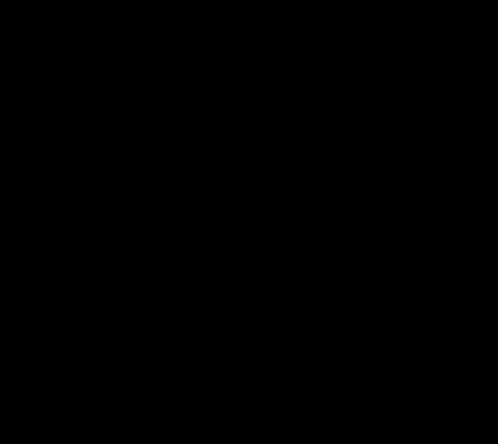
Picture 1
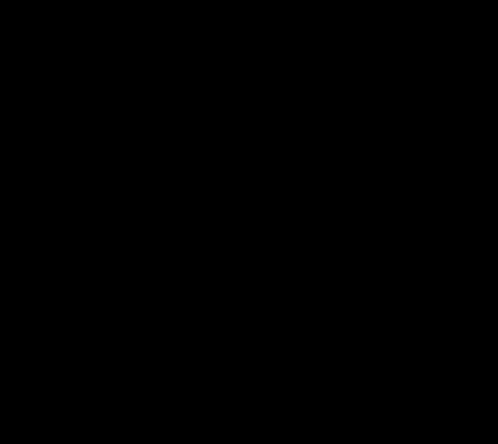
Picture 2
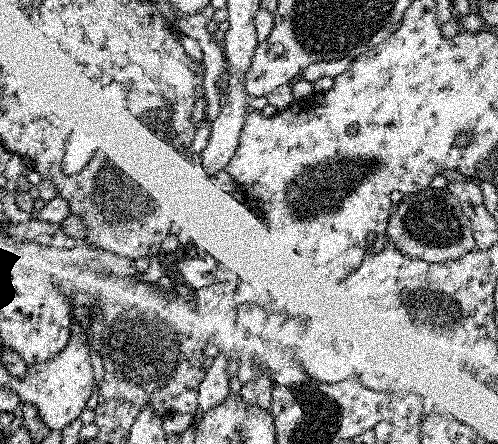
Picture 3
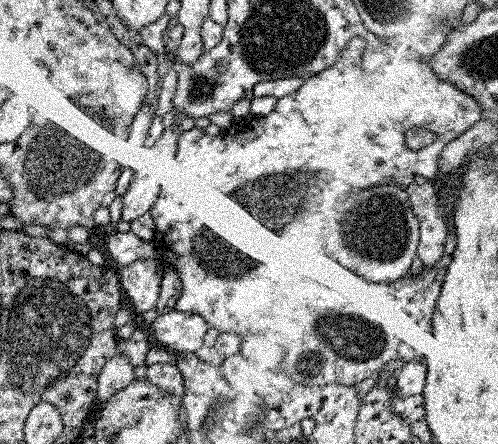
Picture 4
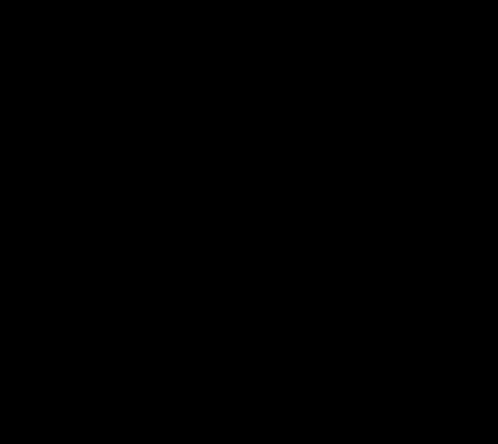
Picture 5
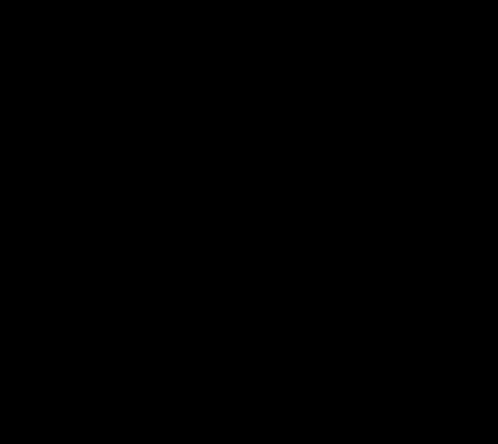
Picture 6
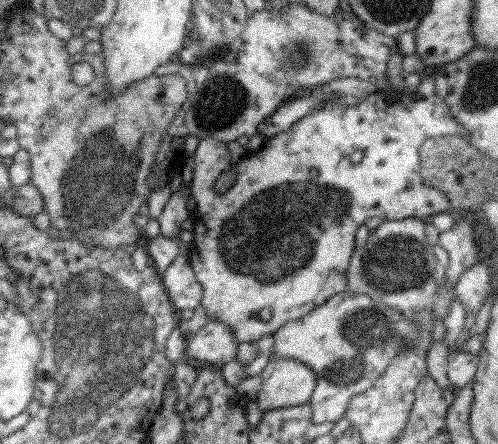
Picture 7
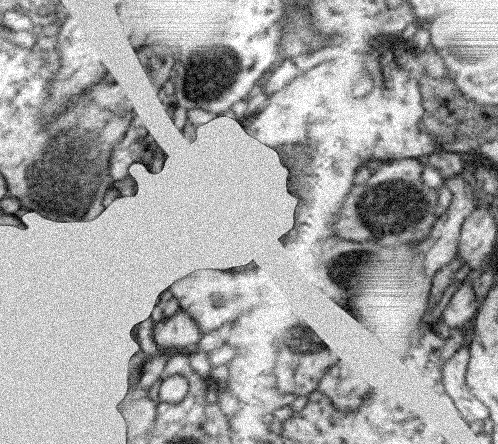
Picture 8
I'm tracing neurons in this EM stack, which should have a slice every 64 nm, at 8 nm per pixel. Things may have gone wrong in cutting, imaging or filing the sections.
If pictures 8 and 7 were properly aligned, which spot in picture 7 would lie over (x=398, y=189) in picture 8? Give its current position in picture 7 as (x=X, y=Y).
(x=395, y=248)

